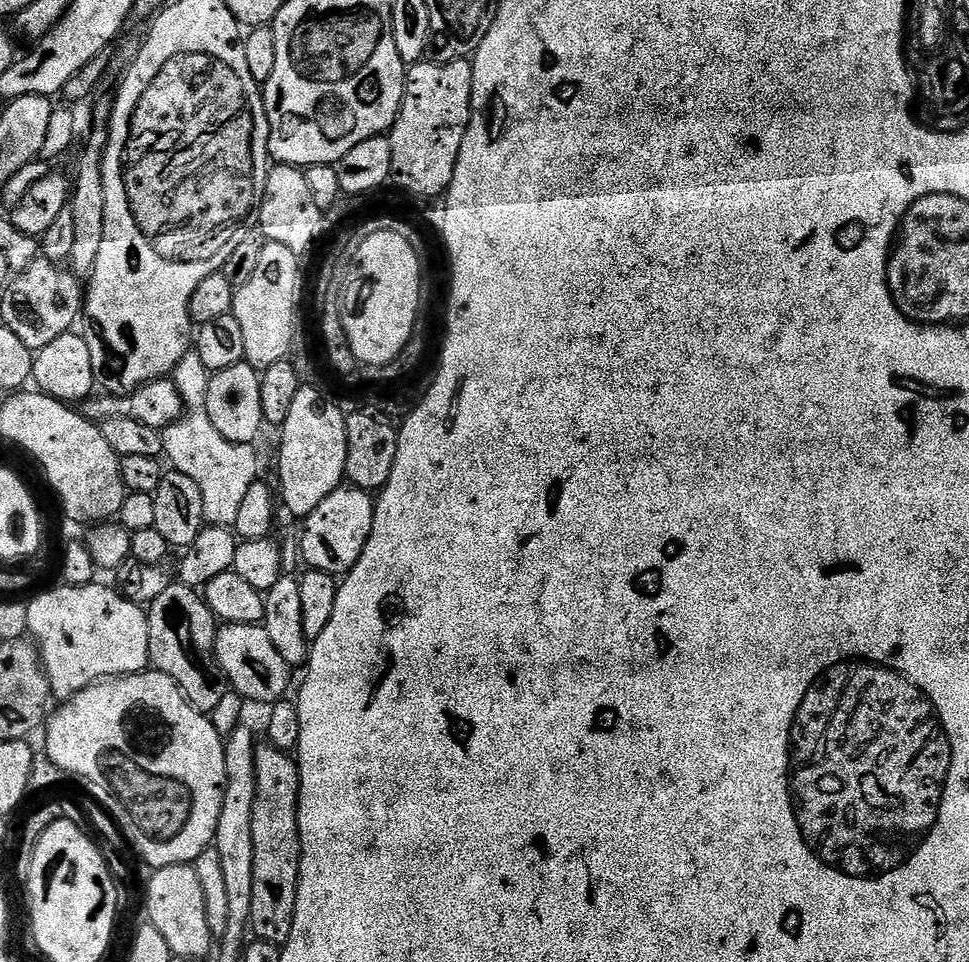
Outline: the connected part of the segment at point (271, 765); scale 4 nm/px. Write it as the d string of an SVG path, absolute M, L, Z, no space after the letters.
M271 746L256 749L254 830L254 902L250 932L255 939L282 946L290 938L300 877L300 831L296 803L300 797L300 769L287 752Z

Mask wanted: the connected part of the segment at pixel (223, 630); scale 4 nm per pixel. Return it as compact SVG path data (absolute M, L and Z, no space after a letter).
M224 624L217 627L216 663L224 673L231 691L243 696L245 701L257 700L260 704L271 706L285 695L288 688L290 665L274 650L270 634L260 624Z

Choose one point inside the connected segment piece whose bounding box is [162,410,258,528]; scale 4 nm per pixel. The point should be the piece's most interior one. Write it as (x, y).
(224, 471)

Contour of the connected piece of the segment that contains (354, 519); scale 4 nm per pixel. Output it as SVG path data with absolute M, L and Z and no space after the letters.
M341 486L336 488L303 521L304 533L300 536L300 552L307 567L313 572L325 572L337 578L348 575L358 562L370 530L374 526L376 506L373 497L363 488Z

